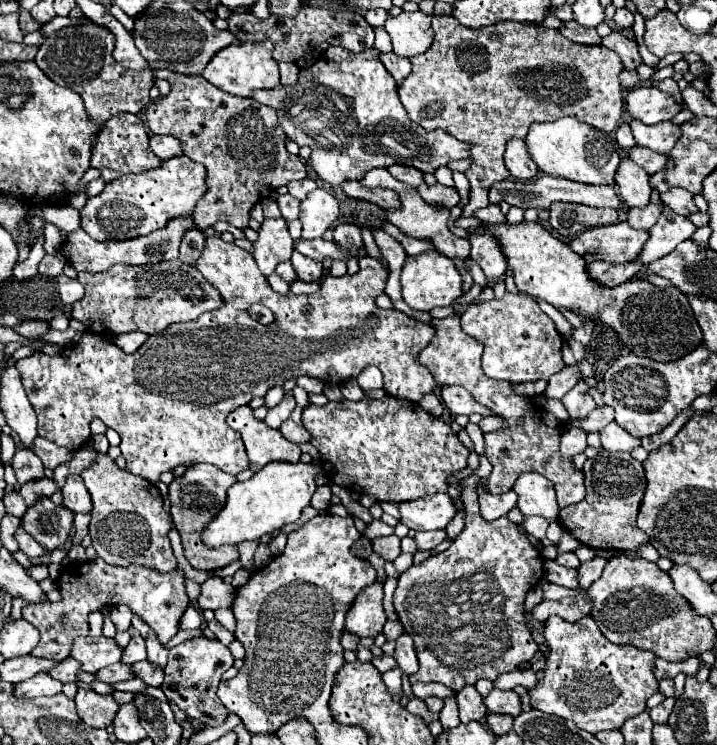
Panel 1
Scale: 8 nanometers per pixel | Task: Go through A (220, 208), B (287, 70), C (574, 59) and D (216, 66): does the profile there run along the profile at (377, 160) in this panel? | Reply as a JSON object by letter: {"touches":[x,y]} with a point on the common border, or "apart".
{"A":{"touches":[276,113]},"B":{"touches":[296,80]},"C":{"touches":[427,129]},"D":{"touches":[263,89]}}

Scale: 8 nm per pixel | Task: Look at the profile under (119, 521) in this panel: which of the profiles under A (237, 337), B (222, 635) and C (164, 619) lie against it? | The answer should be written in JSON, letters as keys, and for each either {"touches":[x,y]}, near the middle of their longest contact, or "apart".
{"A":{"touches":[140,476]},"B":"apart","C":{"touches":[136,564]}}

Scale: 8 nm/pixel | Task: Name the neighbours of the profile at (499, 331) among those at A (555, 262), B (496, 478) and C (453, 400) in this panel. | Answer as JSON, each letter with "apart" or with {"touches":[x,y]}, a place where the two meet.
{"A":{"touches":[527,293]},"B":{"touches":[482,354]},"C":"apart"}

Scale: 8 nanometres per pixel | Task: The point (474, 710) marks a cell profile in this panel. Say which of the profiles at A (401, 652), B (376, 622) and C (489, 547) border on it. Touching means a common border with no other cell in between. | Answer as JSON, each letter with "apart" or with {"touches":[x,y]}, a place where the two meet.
{"A":"apart","B":"apart","C":{"touches":[464,685]}}

